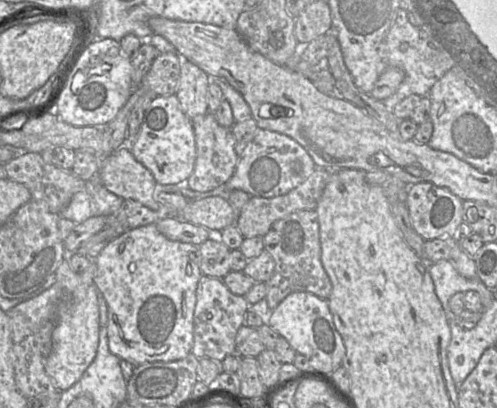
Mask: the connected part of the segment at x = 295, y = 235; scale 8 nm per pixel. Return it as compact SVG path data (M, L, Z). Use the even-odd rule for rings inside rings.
M315 210L295 211L275 222L263 237L264 250L274 260L275 268L272 277L266 282L266 301L270 310L290 293L305 291L322 299L328 299L331 291L331 281L321 263L321 244L318 215Z

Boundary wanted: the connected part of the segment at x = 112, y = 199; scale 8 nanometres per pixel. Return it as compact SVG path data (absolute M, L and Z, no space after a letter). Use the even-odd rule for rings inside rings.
M99 173L74 194L60 217L81 224L93 216L109 216L118 210L124 199L109 192L101 183Z

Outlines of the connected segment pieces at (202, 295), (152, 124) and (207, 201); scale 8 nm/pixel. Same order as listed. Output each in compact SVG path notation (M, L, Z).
M202 274L197 290L194 310L194 341L191 353L197 358L209 358L221 362L226 356L236 350L235 339L239 328L245 324L248 301L244 296L233 294L223 282L223 279Z
M176 95L157 96L152 100L145 111L140 131L131 144L130 151L135 159L152 173L159 185L176 185L188 180L194 170L197 147L191 119L182 110Z
M220 196L190 200L182 211L184 221L217 231L235 225L237 216L232 204Z

